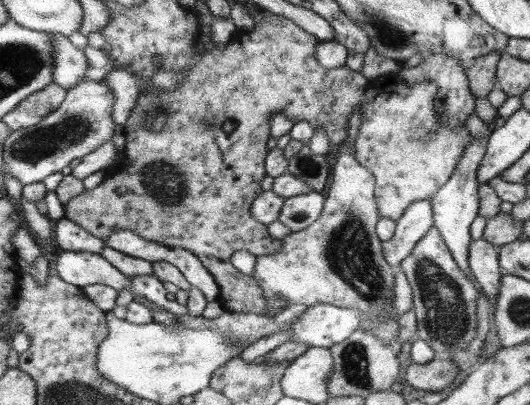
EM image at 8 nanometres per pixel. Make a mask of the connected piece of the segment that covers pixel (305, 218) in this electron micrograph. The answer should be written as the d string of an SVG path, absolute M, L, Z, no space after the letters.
M304 191L285 199L279 220L292 232L302 231L317 220L324 204L325 198L320 192Z

